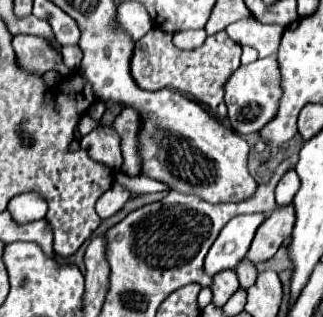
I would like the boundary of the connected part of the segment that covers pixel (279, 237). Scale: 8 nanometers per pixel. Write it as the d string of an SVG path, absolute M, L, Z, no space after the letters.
M293 204L279 206L273 214L269 214L269 218L263 222L263 226L259 226L259 230L255 232L247 258L253 264L269 260L277 252L277 248L289 238L293 224L295 224Z

